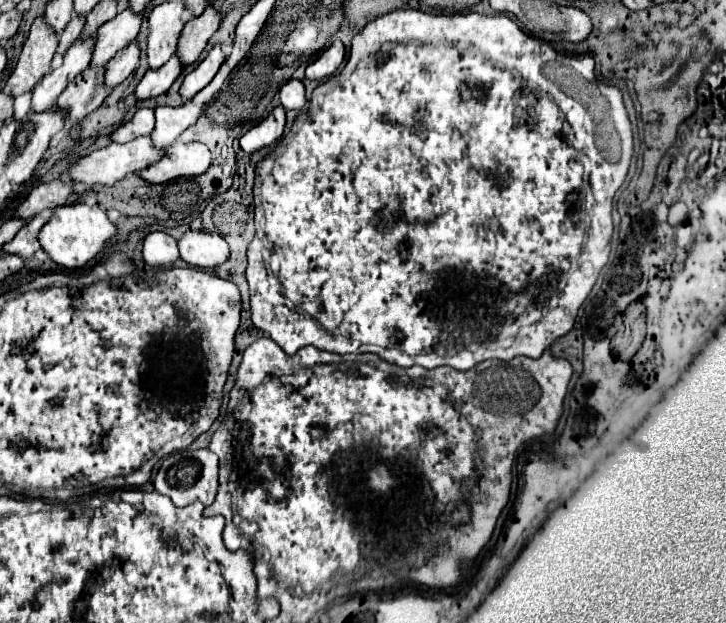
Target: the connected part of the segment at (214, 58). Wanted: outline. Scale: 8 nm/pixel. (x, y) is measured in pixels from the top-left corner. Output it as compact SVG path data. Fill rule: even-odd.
M215 45L209 55L191 71L185 75L183 85L181 85L181 95L183 99L191 99L195 93L199 93L205 85L211 83L215 73L219 71L221 63L225 61L225 53L221 51L221 45Z

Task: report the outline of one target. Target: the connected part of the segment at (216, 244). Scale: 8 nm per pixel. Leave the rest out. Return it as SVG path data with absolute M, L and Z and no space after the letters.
M187 231L177 241L179 257L193 267L213 269L227 261L229 247L225 239L215 231Z

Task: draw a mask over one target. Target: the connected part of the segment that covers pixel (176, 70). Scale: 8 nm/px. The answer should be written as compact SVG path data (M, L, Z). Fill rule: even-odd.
M173 55L163 67L149 69L145 73L145 77L141 79L141 83L135 87L137 99L149 99L149 97L155 97L155 95L165 93L173 85L173 81L179 77L181 67L183 65L181 65L179 57Z

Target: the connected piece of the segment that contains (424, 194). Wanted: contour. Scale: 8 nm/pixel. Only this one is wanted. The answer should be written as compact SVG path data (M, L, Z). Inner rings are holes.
M412 7L393 9L387 15L369 21L367 27L353 37L353 47L345 67L313 89L309 109L301 111L295 117L293 127L287 133L287 139L283 135L273 152L257 165L253 186L254 224L257 229L247 249L245 271L246 279L249 281L251 321L257 329L269 335L279 347L283 347L287 355L293 355L305 345L313 345L321 351L331 351L337 355L375 353L381 359L395 363L399 367L421 365L425 369L435 369L441 365L449 365L461 371L471 369L473 365L493 357L501 361L511 361L513 357L519 355L537 359L547 347L551 347L555 339L567 335L573 329L579 307L587 299L603 265L607 263L611 235L613 235L613 221L611 221L613 197L627 177L631 155L633 155L633 133L621 91L615 85L605 85L595 77L595 59L592 55L560 54L553 47L549 47L549 43L527 35L507 15L489 15L489 17L483 13L427 15ZM563 113L575 131L575 136L570 141L567 133L563 131L563 117L561 117ZM579 155L585 165L585 171L589 171L589 181L593 187L589 241L587 241L587 200L581 197L583 165L579 161ZM301 313L311 317L311 321L319 321L319 325L303 325Z

